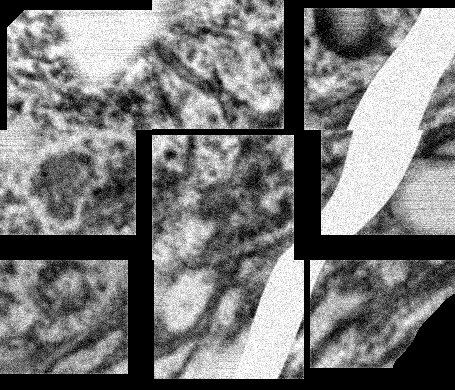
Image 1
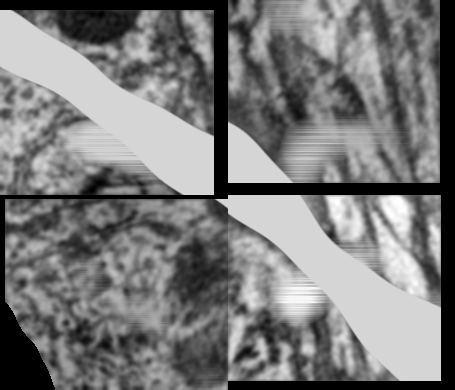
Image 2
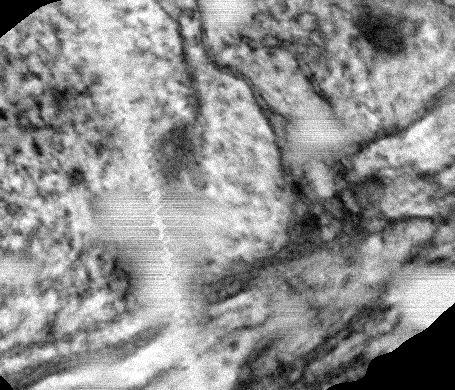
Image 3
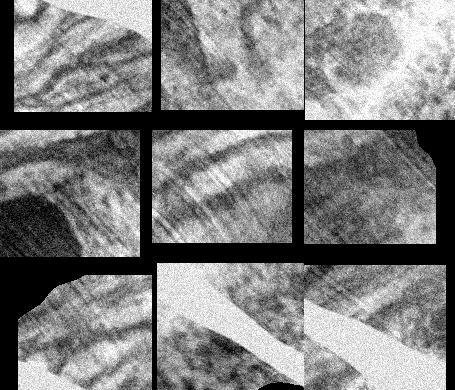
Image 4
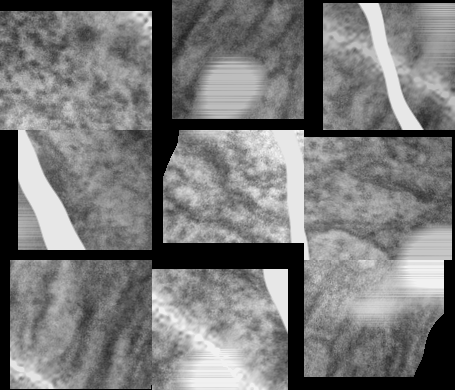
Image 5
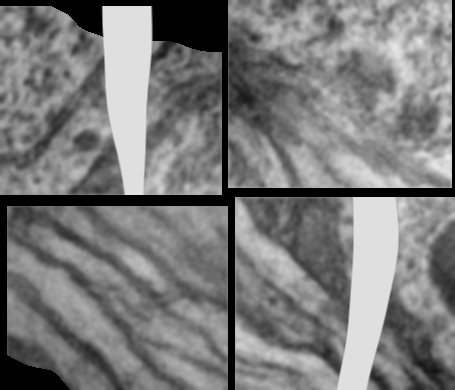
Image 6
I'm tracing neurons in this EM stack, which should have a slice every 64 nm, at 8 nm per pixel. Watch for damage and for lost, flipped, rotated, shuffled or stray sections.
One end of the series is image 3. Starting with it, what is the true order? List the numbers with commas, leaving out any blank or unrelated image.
3, 5, 1, 2, 4, 6

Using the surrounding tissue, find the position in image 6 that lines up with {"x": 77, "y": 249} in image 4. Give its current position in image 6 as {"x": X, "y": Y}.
{"x": 451, "y": 223}

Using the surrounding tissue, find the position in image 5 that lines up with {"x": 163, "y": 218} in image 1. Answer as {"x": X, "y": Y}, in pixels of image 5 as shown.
{"x": 85, "y": 219}

